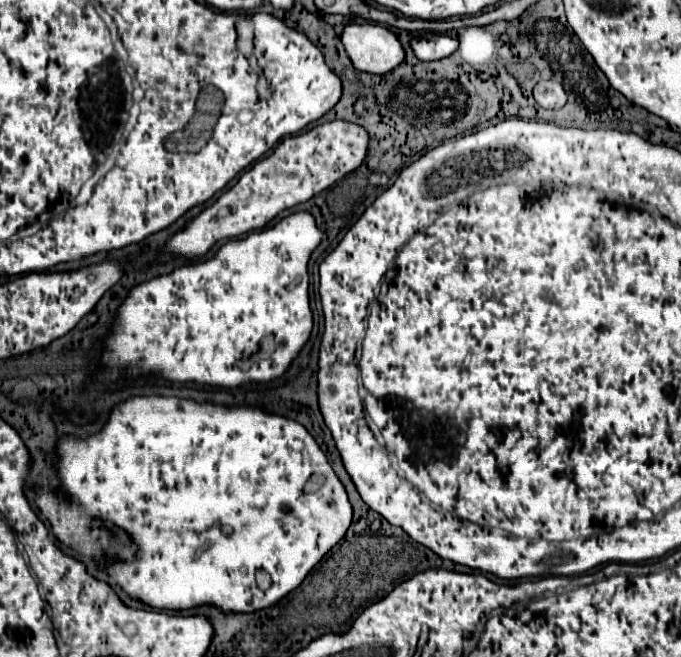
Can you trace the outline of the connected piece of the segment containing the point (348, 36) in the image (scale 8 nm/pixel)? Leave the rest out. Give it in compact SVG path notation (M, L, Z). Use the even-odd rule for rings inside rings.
M378 23L346 25L342 33L342 43L354 67L358 71L374 75L384 75L392 71L406 57L404 45L400 43L398 35Z

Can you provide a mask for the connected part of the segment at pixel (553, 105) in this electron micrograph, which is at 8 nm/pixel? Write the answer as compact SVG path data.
M540 81L534 87L534 99L544 109L562 109L566 105L568 93L558 81Z

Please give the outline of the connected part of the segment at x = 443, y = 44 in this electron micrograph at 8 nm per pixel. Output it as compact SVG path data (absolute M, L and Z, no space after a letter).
M426 31L412 39L412 49L420 61L436 61L452 55L458 49L458 41L444 33Z

